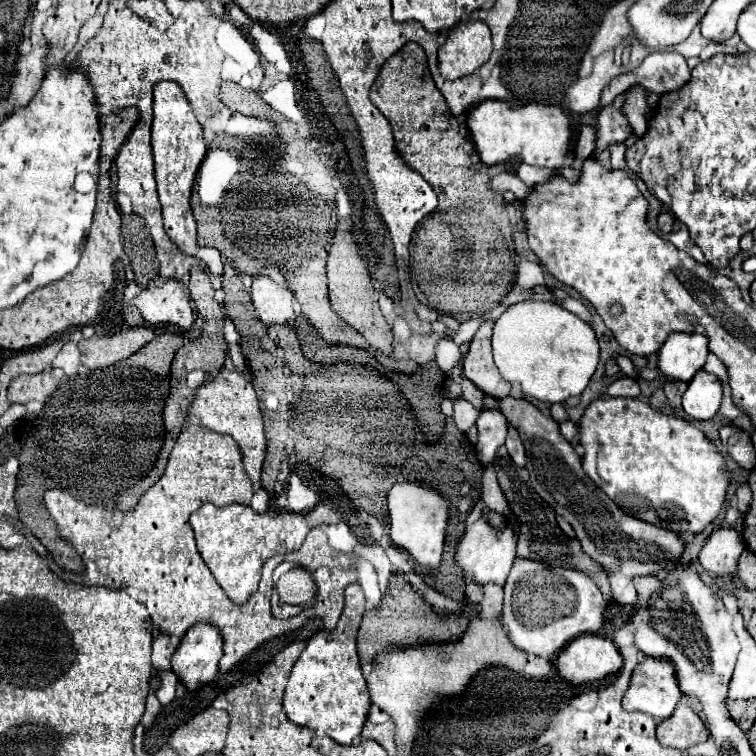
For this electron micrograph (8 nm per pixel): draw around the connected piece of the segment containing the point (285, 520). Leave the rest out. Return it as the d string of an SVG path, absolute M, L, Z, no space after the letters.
M204 504L190 516L190 524L196 534L202 558L218 584L224 588L234 604L244 604L258 588L262 566L274 554L288 554L302 546L308 530L314 524L331 523L331 520L312 520L308 514L280 512L280 514L256 514L250 506L230 504L218 508Z

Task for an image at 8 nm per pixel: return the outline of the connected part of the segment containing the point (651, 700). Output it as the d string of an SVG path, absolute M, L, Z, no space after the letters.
M646 658L634 668L622 706L624 710L638 710L664 720L674 712L680 696L674 666L668 660Z

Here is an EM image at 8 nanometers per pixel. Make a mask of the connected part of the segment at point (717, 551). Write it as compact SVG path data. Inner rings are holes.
M716 528L700 550L700 564L714 576L736 574L738 558L746 548L744 538L734 528Z

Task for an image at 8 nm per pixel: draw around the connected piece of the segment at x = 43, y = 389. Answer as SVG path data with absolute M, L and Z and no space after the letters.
M58 370L32 374L32 376L18 376L16 380L12 380L8 388L8 400L18 402L18 404L26 404L30 400L44 402L58 388L58 380L60 380L58 376L60 376Z

